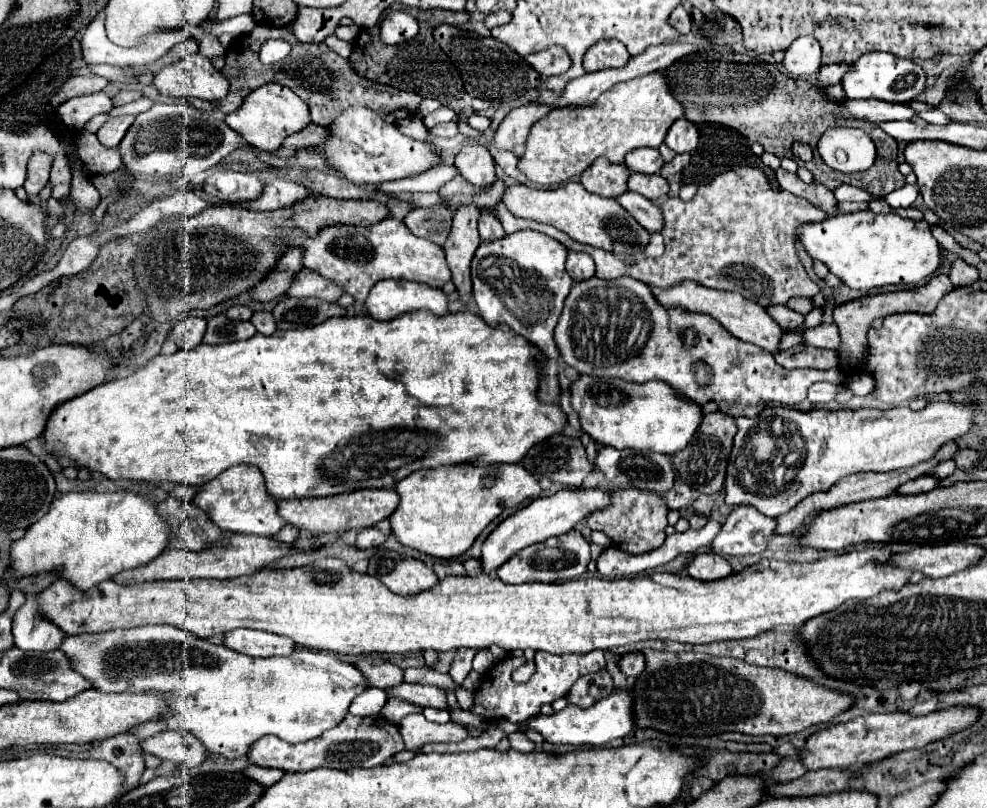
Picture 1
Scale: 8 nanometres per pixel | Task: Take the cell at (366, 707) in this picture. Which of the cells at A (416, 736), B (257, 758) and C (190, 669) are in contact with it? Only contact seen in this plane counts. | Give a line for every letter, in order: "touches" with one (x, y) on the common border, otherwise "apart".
A: apart
B: touches (363, 716)
C: touches (354, 697)

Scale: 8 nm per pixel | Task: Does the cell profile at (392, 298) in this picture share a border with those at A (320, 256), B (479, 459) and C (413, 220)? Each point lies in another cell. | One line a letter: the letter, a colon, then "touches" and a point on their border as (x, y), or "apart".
A: touches (403, 279)
B: touches (405, 312)
C: apart

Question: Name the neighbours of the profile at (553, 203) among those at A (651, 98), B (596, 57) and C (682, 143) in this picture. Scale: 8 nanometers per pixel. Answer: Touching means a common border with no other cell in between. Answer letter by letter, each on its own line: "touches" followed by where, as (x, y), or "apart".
A: touches (539, 186)
B: apart
C: apart

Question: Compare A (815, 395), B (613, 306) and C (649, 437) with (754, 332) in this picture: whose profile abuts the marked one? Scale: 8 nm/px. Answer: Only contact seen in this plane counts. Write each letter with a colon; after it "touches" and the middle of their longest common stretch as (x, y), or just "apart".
A: apart
B: touches (711, 317)
C: apart

